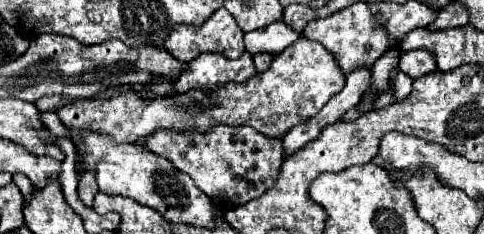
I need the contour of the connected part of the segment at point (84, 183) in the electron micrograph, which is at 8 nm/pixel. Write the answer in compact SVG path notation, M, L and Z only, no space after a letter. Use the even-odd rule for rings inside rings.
M85 172L79 180L79 198L83 200L85 206L91 206L97 192L99 192L99 186L95 184L95 172Z

